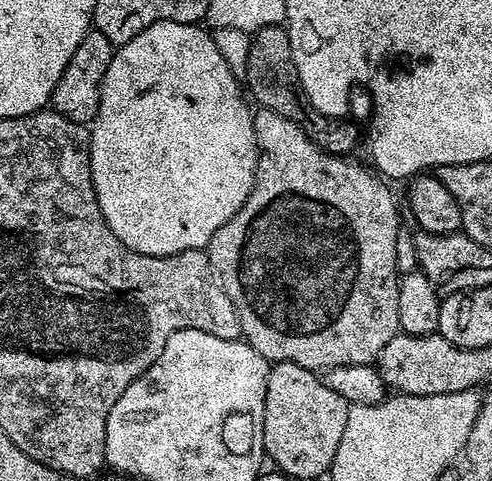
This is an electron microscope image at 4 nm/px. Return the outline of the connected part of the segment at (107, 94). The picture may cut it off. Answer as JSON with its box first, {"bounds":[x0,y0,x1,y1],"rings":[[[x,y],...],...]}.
{"bounds":[89,21,259,255],"rings":[[[179,21],[153,23],[135,37],[131,37],[131,41],[120,44],[114,50],[111,65],[107,65],[107,77],[103,77],[99,109],[89,127],[89,156],[91,157],[93,188],[95,197],[99,201],[99,209],[103,209],[103,217],[107,225],[111,225],[111,233],[115,233],[115,237],[119,237],[123,245],[139,253],[174,255],[180,251],[199,251],[208,248],[215,229],[231,221],[231,217],[235,217],[235,213],[245,204],[257,176],[259,152],[253,124],[254,112],[249,111],[250,104],[243,94],[243,87],[238,76],[234,75],[227,61],[223,61],[219,49],[215,49],[212,34],[208,30],[204,31],[203,28],[204,26],[196,23],[180,23]]]}

